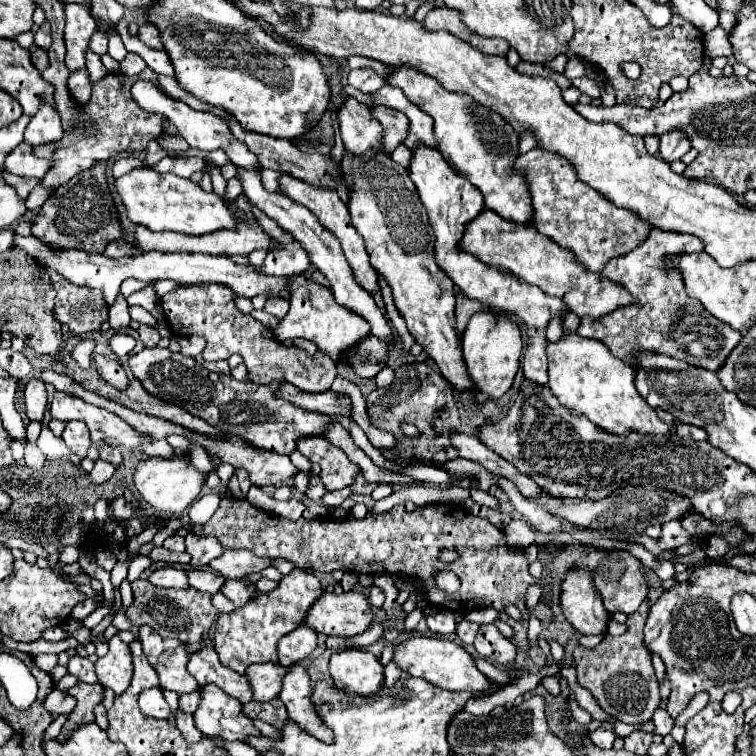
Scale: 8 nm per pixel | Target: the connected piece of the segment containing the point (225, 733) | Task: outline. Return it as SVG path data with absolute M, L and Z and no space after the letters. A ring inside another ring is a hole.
M216 685L202 687L200 693L202 701L194 713L194 721L204 737L246 741L250 735L260 735L252 719L244 717L242 703L238 699L220 691Z

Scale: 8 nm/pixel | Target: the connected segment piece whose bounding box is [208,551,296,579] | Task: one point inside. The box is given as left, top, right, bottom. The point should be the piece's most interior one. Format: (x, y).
(231, 564)

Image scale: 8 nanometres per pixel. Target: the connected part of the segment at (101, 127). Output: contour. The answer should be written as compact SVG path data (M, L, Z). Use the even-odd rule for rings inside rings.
M146 67L136 77L126 77L122 73L118 73L118 75L110 73L104 79L92 83L92 99L84 107L84 111L86 111L84 121L90 121L96 127L96 131L92 135L88 135L82 125L76 125L72 133L68 133L68 135L64 135L64 139L60 139L60 143L46 143L44 147L34 147L34 153L38 157L52 157L54 159L52 169L42 179L44 187L62 185L68 179L72 179L74 175L78 175L80 171L90 169L94 163L114 159L122 151L144 151L148 141L158 139L162 135L164 117L144 111L140 105L136 105L136 101L130 95L132 83L136 83L140 79L156 83L156 87L160 87L158 75L150 67Z

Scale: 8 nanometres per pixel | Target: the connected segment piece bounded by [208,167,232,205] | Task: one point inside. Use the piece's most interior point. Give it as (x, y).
(219, 182)

